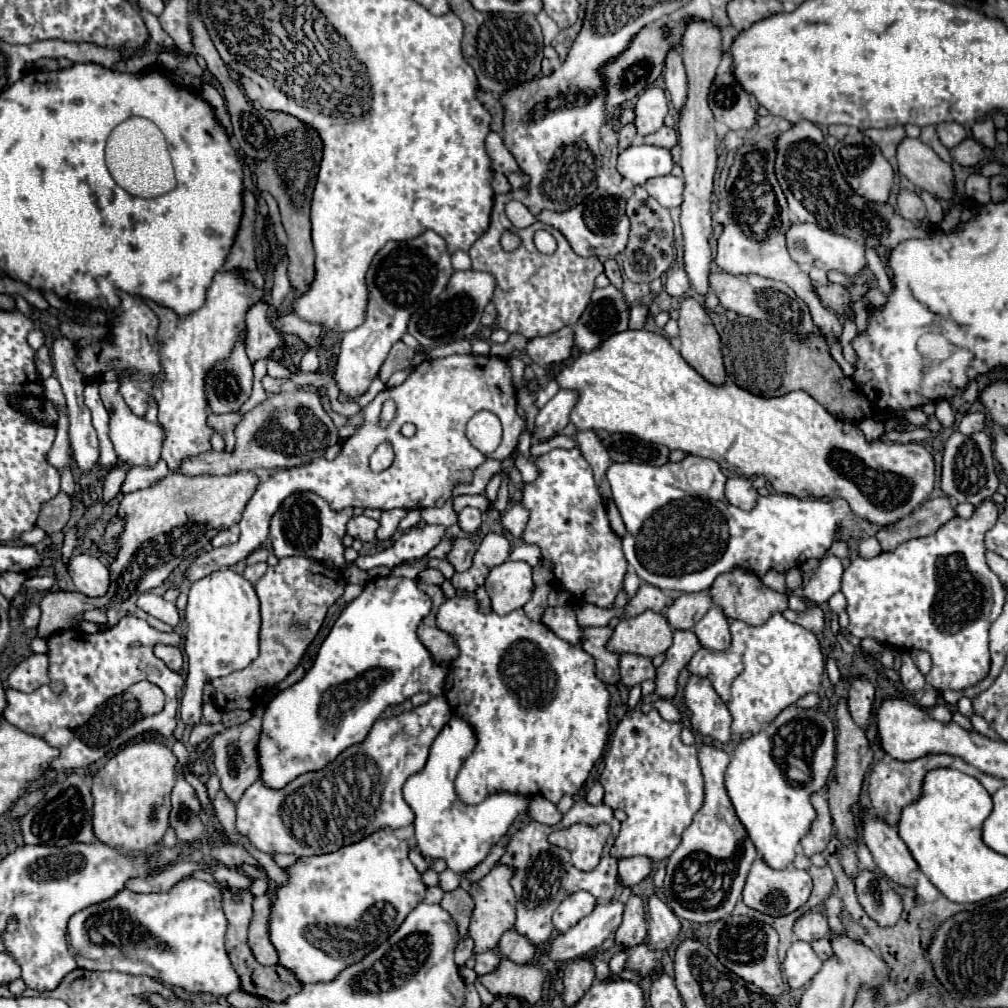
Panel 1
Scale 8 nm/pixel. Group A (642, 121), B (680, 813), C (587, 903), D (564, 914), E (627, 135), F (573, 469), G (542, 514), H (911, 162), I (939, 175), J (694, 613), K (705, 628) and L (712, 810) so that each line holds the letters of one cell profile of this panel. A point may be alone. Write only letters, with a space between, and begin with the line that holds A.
A
B
C D
E
F G
H I
J
K
L

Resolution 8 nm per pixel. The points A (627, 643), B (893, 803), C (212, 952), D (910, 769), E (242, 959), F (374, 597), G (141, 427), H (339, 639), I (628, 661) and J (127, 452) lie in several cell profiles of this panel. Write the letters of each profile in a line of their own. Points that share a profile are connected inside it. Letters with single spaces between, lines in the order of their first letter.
A
B D
C
E
F H
G J
I

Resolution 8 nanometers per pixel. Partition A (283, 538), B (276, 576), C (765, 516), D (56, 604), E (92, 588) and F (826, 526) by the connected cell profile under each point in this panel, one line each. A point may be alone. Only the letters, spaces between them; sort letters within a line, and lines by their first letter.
A
B
C F
D
E

